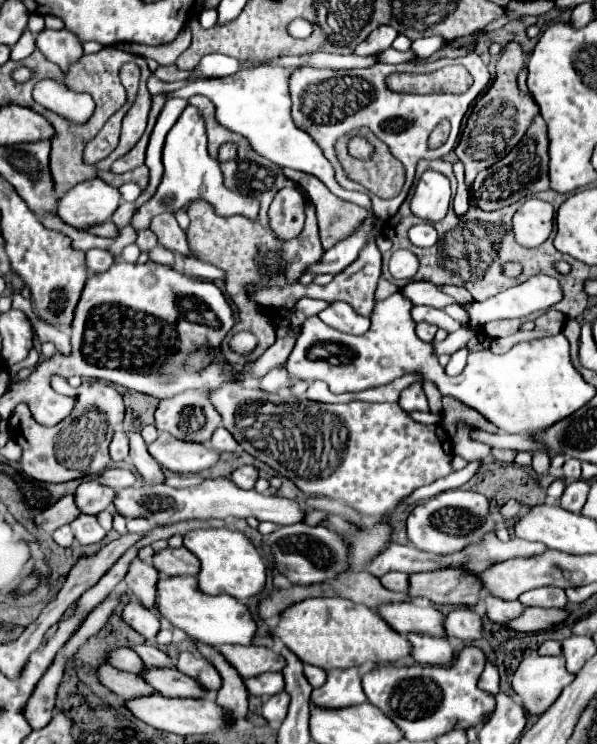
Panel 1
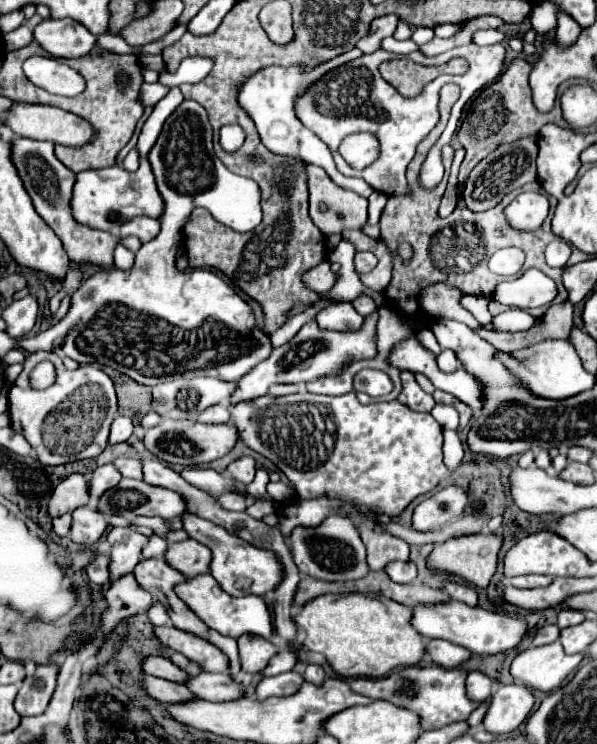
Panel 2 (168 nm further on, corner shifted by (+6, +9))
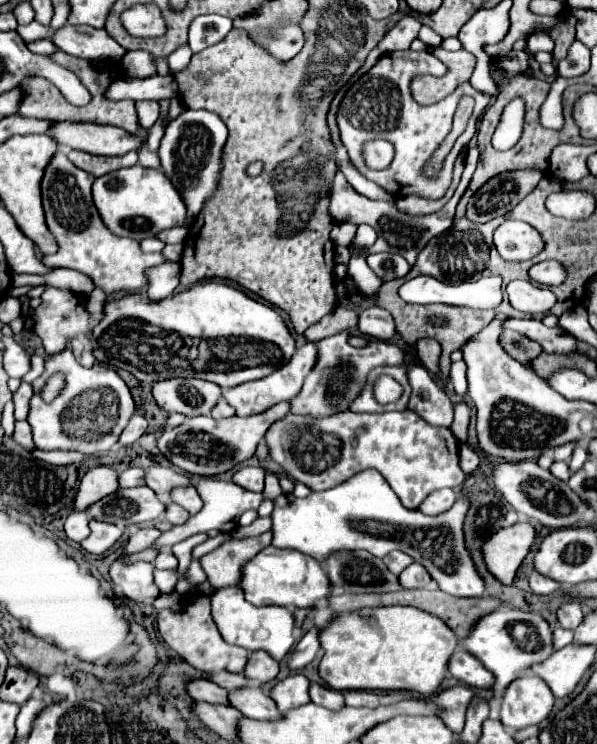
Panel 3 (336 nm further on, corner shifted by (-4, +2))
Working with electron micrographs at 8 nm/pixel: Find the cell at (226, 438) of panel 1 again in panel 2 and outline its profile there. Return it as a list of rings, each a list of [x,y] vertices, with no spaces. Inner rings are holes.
[[[220,401],[218,405],[212,405],[210,409],[204,409],[198,415],[198,421],[202,421],[202,423],[224,423],[224,421],[230,421],[228,403],[226,401]]]

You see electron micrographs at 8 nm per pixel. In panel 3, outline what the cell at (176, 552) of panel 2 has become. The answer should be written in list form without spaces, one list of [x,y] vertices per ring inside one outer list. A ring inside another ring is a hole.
[[[272,532],[254,536],[254,538],[234,538],[226,540],[222,546],[218,546],[214,552],[200,558],[202,570],[206,572],[206,578],[210,586],[222,588],[222,586],[234,586],[240,582],[240,568],[248,562],[250,556],[256,556],[262,548],[266,548],[272,542]]]

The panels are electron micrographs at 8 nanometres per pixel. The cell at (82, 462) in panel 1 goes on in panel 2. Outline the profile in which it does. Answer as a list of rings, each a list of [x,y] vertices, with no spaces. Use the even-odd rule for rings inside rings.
[[[50,351],[30,353],[24,361],[24,369],[8,389],[12,429],[26,437],[32,445],[36,459],[44,465],[64,465],[70,461],[98,457],[108,445],[110,423],[118,415],[116,391],[112,379],[92,365],[80,365],[76,371],[68,371],[62,359]],[[40,361],[52,361],[56,365],[56,383],[44,391],[34,391],[28,383],[28,375]]]

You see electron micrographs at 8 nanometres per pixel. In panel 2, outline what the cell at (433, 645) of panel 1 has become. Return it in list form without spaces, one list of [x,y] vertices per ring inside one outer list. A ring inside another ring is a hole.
[[[442,639],[428,641],[428,655],[432,657],[432,661],[436,665],[446,667],[446,669],[456,669],[472,657],[472,653],[468,649],[462,649],[460,645],[454,645],[454,643],[442,641]]]

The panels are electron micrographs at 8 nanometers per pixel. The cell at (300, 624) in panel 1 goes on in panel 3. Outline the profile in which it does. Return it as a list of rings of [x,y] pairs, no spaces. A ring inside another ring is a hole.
[[[388,606],[374,616],[360,616],[358,612],[336,614],[318,634],[324,658],[320,662],[322,680],[336,690],[410,690],[420,696],[432,696],[448,666],[450,654],[456,650],[458,640],[454,632],[436,616],[412,606]]]

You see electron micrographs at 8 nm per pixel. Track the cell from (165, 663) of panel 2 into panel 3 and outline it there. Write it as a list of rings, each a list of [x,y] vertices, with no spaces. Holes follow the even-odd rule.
[[[190,680],[186,684],[186,692],[196,700],[196,702],[212,702],[212,704],[228,704],[228,690],[216,686],[210,680]]]

